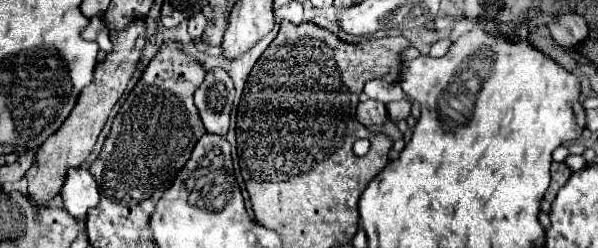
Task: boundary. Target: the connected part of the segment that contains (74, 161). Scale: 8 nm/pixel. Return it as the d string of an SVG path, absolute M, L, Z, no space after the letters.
M142 17L142 19L128 23L128 27L110 33L110 39L114 43L114 49L106 55L104 61L100 61L96 65L94 81L82 89L82 93L76 101L76 107L72 109L72 113L64 121L64 125L40 145L40 149L36 151L34 163L26 173L28 191L32 195L32 201L36 201L36 203L44 203L48 197L56 195L62 187L64 177L66 177L66 169L80 167L80 163L94 149L94 143L96 143L112 107L116 105L116 101L124 93L132 73L136 71L136 65L140 63L144 43L146 43L146 19Z

